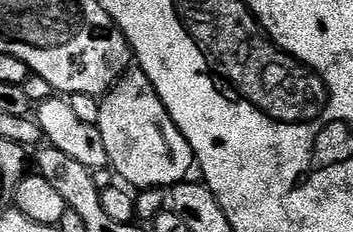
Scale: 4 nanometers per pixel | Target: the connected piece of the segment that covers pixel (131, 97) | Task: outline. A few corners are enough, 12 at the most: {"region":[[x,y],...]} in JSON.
{"region":[[130,69],[101,99],[109,167],[130,188],[186,182],[191,145]]}

